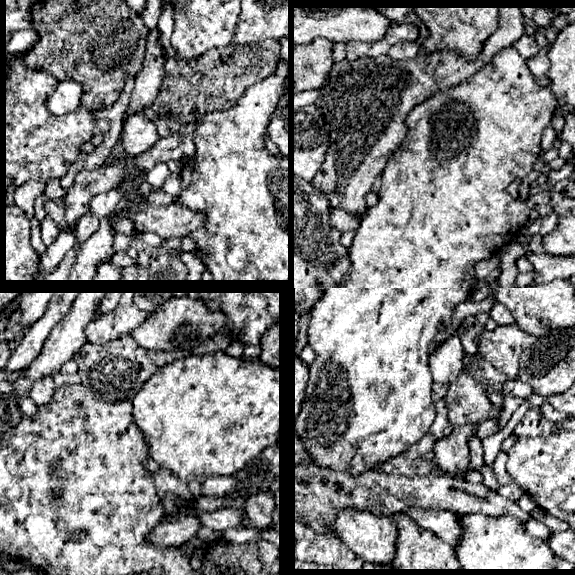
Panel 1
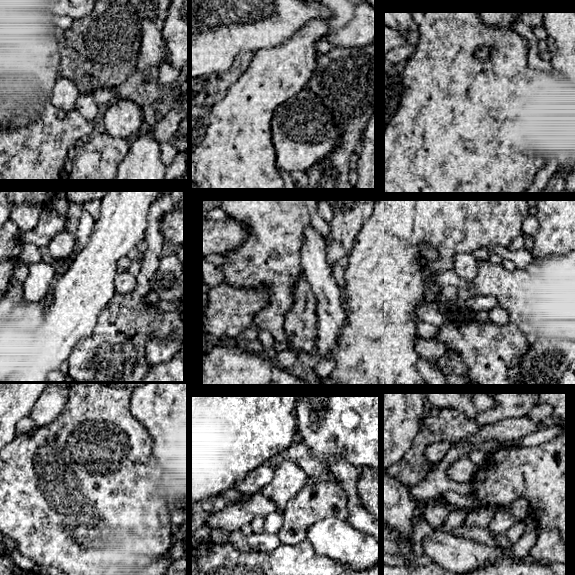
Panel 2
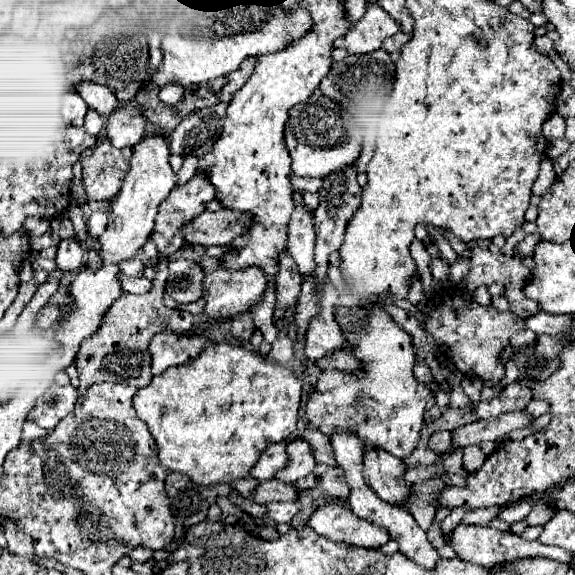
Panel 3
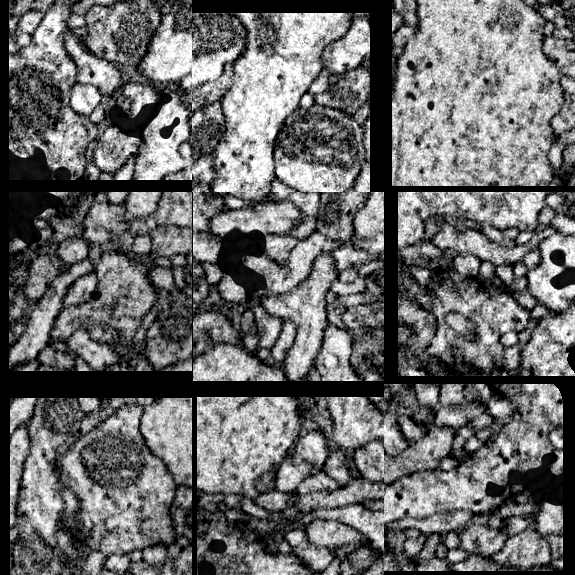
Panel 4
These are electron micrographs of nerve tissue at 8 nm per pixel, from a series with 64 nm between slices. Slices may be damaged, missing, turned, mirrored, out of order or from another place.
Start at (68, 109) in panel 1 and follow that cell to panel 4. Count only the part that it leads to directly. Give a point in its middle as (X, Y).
(85, 99)

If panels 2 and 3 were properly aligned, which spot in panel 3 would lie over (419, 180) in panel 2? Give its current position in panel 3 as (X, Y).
(417, 167)

